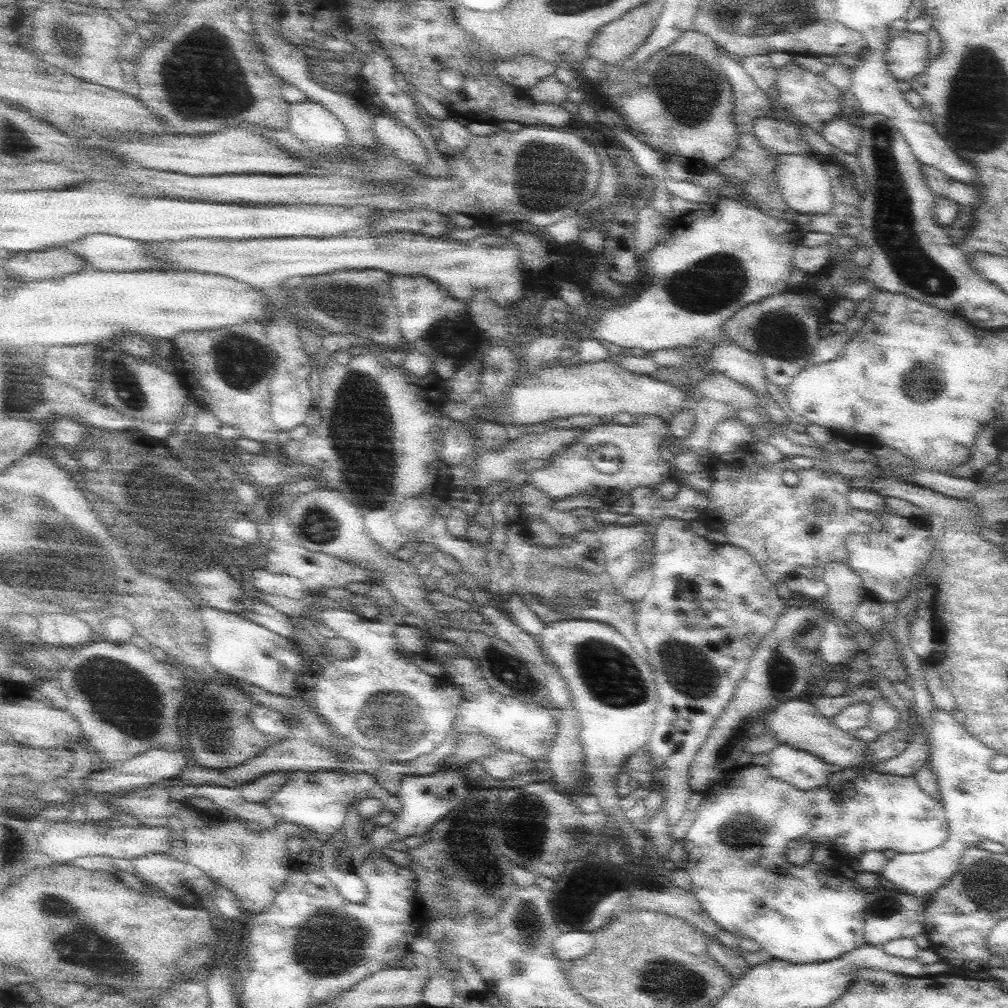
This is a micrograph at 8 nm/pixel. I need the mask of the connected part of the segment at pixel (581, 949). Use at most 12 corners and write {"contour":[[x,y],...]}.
{"contour":[[593,932],[561,933],[554,955],[570,964],[592,952]]}

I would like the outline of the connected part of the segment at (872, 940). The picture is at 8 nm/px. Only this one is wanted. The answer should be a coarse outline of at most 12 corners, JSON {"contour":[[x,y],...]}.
{"contour":[[902,889],[867,893],[866,944],[925,932],[927,901]]}

